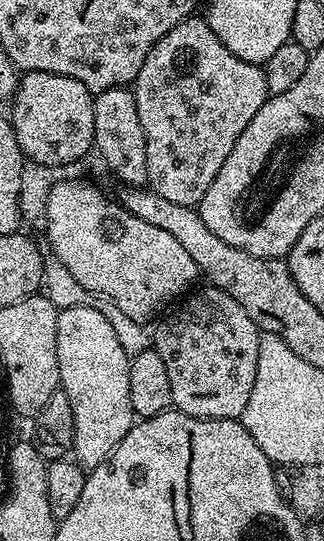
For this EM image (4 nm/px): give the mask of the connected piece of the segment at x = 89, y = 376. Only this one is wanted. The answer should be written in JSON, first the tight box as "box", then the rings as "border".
{"box":[56,304,134,470],"border":[[[91,304],[61,308],[56,313],[58,322],[58,370],[60,388],[70,398],[74,408],[74,442],[72,452],[76,463],[85,470],[101,464],[114,451],[118,442],[134,423],[130,406],[130,357],[122,350],[114,326]]]}

